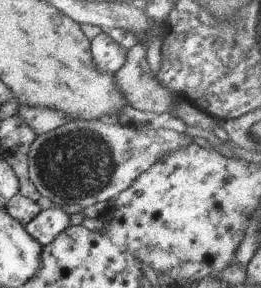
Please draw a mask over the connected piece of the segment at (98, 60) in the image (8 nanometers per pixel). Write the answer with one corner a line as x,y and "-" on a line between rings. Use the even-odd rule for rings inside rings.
106,32
94,36
89,44
91,56
98,72
113,74
124,64
127,51
111,40

